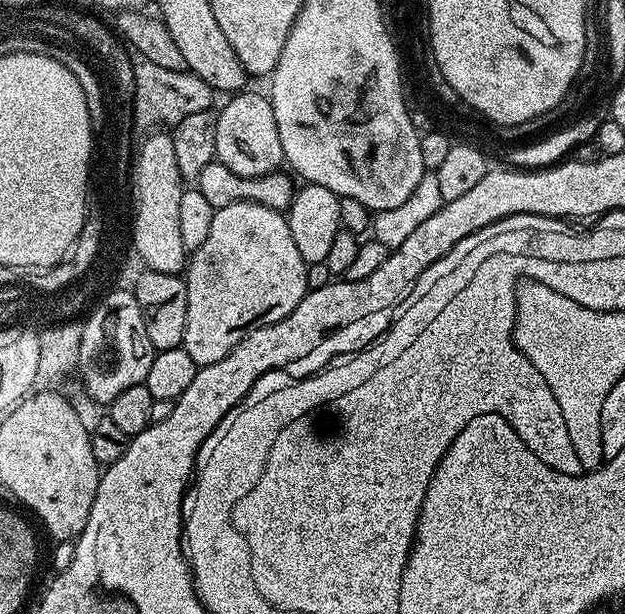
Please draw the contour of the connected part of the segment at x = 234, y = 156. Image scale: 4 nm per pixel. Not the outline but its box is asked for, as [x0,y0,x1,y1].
[215,88,285,178]

